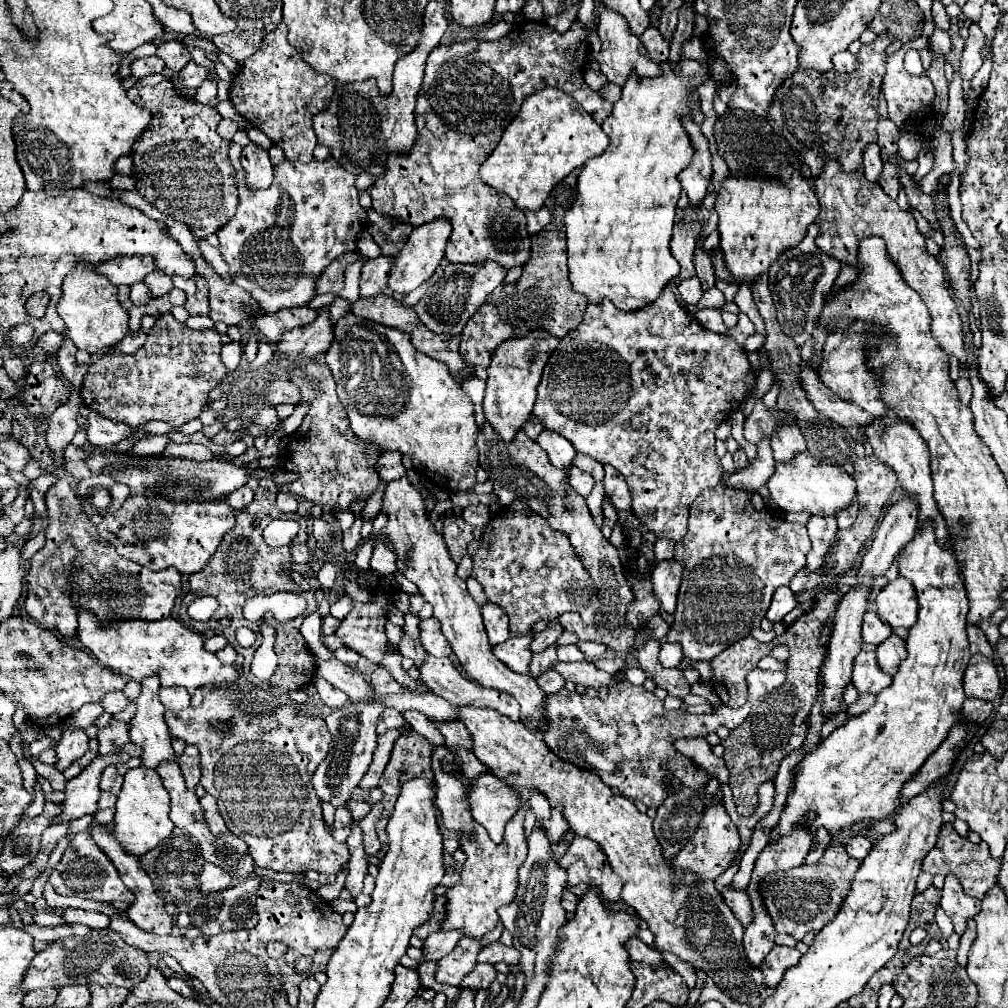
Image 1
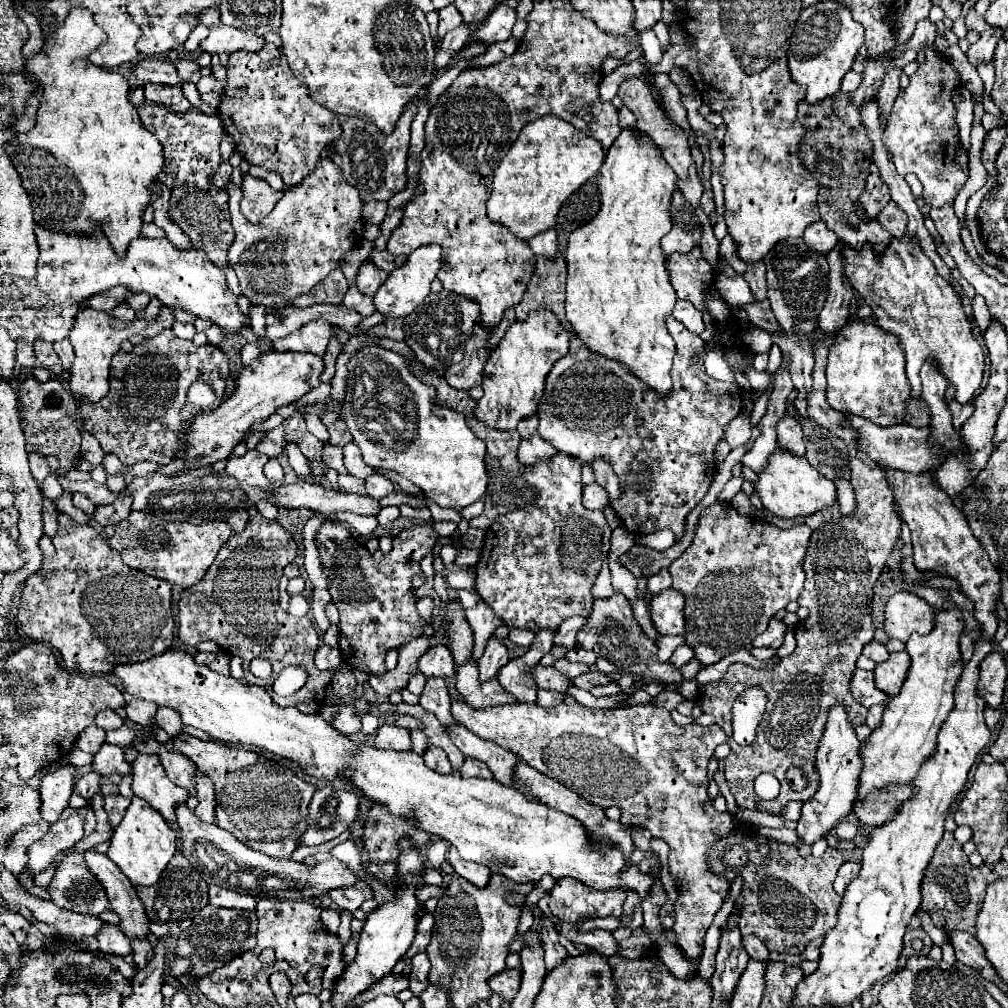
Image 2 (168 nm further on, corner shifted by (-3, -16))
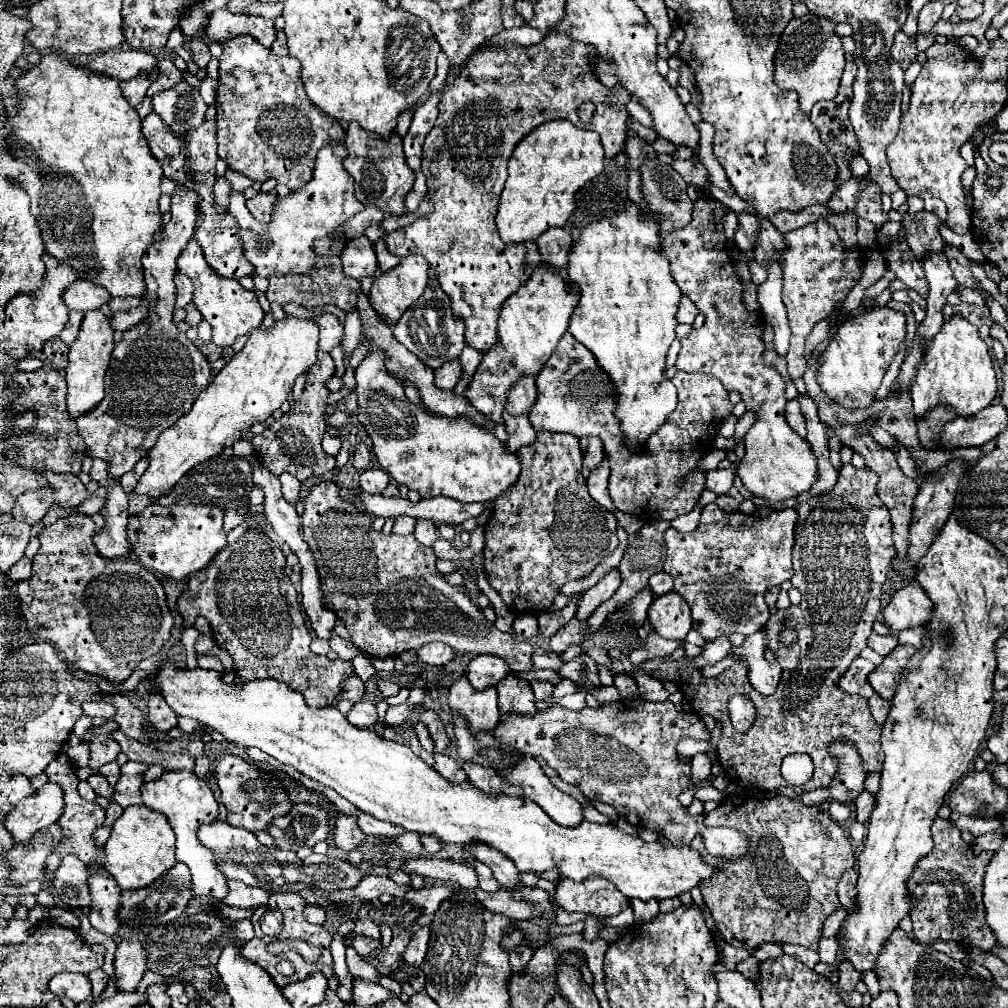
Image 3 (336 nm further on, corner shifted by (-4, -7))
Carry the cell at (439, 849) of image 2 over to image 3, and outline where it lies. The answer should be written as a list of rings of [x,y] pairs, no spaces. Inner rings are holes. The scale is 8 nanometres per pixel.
[[[404,833],[402,837],[396,837],[394,843],[398,843],[398,847],[414,857],[422,855],[424,853],[424,845],[420,843],[420,835],[414,835],[414,833]]]

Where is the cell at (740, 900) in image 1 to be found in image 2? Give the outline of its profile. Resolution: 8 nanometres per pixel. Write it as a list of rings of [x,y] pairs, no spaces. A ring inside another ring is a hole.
[[[749,936],[749,938],[743,940],[743,946],[745,946],[745,950],[747,950],[751,960],[763,960],[763,962],[769,960],[769,950],[767,950],[767,946],[759,938]]]

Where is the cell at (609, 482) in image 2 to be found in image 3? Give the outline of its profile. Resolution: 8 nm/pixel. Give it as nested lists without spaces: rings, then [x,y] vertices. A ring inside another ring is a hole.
[[[582,437],[580,443],[582,443],[584,465],[586,465],[588,469],[598,467],[598,463],[602,463],[602,459],[604,459],[604,455],[606,455],[602,441],[600,441],[598,437]]]

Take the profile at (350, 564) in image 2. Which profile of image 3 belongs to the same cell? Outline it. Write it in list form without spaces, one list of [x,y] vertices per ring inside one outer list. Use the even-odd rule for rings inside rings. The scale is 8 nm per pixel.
[[[320,479],[308,491],[302,513],[302,535],[310,545],[324,591],[324,603],[338,617],[342,617],[350,641],[366,655],[374,659],[396,657],[402,651],[418,649],[432,641],[442,641],[454,647],[458,653],[490,653],[502,657],[512,671],[530,671],[534,647],[528,641],[514,641],[514,635],[502,633],[484,613],[472,603],[466,587],[450,585],[436,571],[436,555],[432,547],[416,541],[414,535],[384,535],[372,529],[370,515],[354,501],[340,497],[338,485],[332,479]]]

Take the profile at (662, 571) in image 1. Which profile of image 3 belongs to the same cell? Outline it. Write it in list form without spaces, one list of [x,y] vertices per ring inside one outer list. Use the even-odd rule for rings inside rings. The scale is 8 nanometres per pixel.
[[[676,591],[654,597],[648,609],[648,619],[652,623],[652,629],[664,639],[684,639],[692,629],[690,607]]]

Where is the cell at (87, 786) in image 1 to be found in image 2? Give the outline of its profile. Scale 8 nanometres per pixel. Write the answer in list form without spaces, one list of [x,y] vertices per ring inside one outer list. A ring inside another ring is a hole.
[[[71,816],[65,822],[57,822],[49,826],[49,832],[27,848],[29,876],[33,878],[41,870],[45,870],[59,852],[71,848],[81,838],[83,838],[83,818],[81,816]]]

